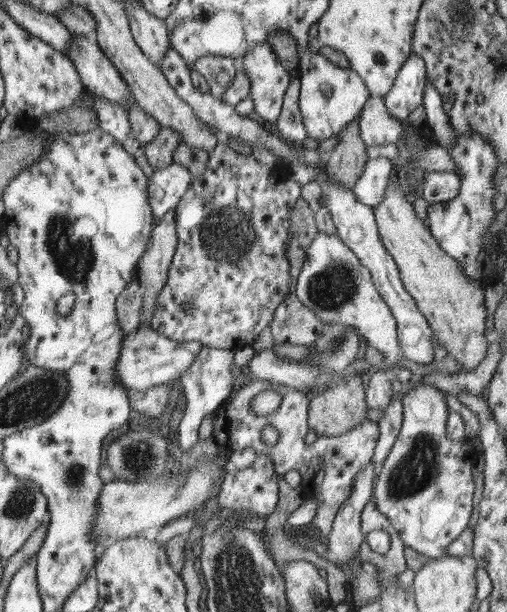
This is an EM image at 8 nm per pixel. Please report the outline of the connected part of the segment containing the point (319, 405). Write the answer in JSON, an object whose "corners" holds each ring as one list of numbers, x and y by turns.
{"corners":[[351,375,339,382,335,388,326,388,312,393,309,412,311,432,317,436,336,437,353,430,358,424,365,421,368,405,363,383,365,380,360,375]]}

